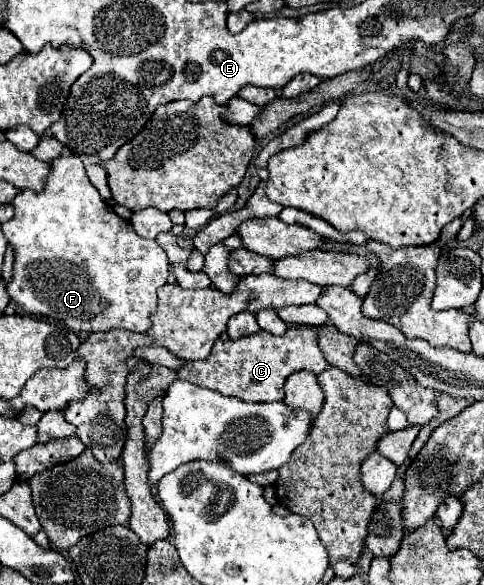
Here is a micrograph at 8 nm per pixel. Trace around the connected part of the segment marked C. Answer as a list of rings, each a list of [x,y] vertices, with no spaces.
[[[293,326],[283,336],[273,336],[261,330],[255,336],[245,336],[239,340],[215,340],[207,360],[185,362],[177,376],[245,402],[277,402],[285,398],[283,382],[289,374],[299,370],[319,374],[329,366],[323,350],[319,348],[317,334],[317,326]]]

